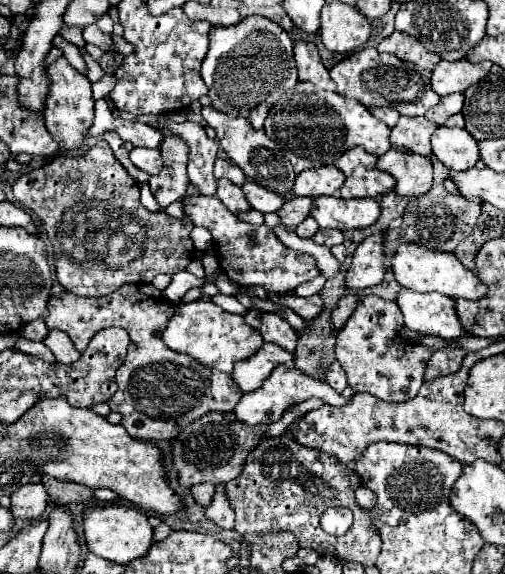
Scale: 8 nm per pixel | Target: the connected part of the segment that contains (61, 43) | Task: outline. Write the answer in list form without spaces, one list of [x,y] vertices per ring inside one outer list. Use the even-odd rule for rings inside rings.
[[[55,35],[53,45],[63,51],[63,55],[67,58],[69,63],[77,69],[81,74],[87,74],[87,66],[82,57],[80,50],[73,44],[67,43],[61,35]]]

